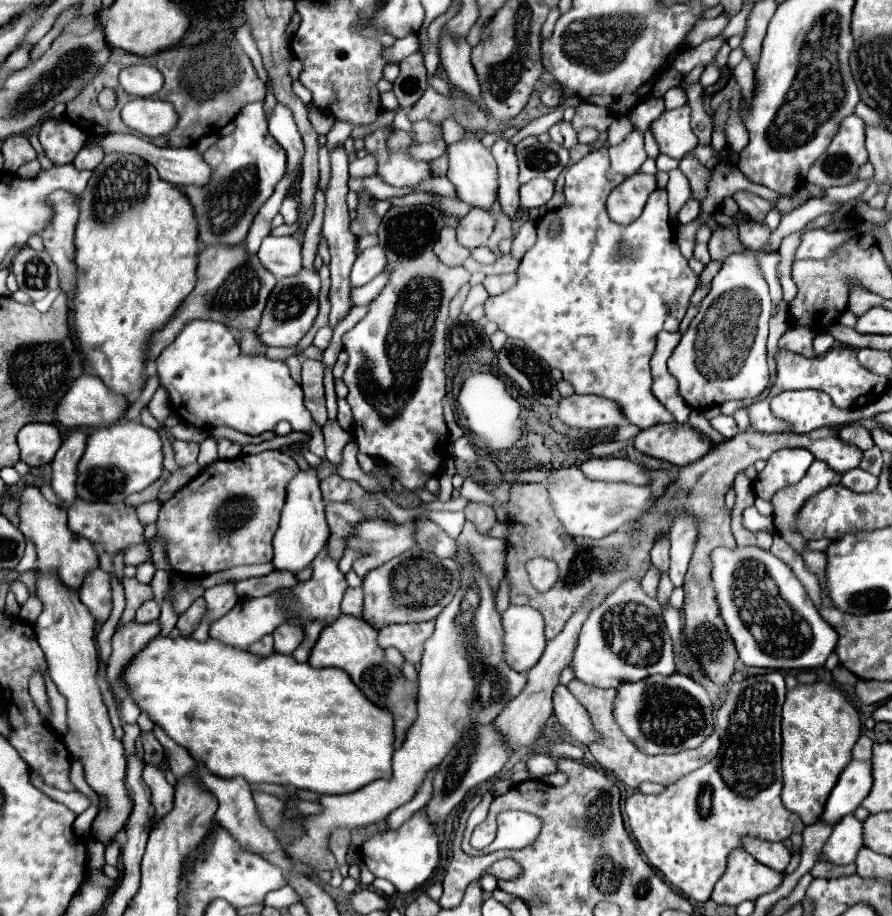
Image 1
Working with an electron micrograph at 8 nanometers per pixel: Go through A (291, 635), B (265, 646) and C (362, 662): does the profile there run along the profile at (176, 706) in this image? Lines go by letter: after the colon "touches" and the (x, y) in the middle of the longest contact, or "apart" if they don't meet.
A: touches (283, 653)
B: touches (258, 654)
C: touches (360, 691)

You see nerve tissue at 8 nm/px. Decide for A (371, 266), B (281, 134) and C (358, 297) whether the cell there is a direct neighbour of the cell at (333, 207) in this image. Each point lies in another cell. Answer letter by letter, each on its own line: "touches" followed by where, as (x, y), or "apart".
A: touches (350, 271)
B: apart
C: touches (350, 297)

